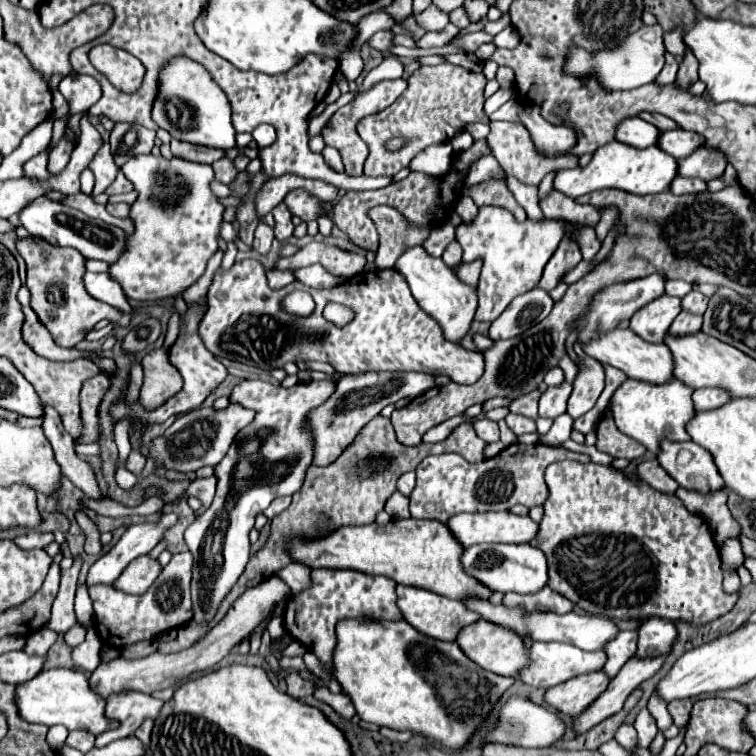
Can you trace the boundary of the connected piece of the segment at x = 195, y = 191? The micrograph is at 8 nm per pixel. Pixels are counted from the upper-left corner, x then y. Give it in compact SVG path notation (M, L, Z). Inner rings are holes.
M132 156L122 168L124 176L134 184L138 190L138 197L132 204L130 218L134 220L136 232L128 236L126 242L126 252L118 262L110 266L110 276L120 282L124 288L124 294L134 300L158 300L158 298L168 298L176 296L178 292L184 292L190 284L196 282L198 276L202 276L208 258L216 252L218 248L218 234L220 234L220 222L222 222L222 212L224 206L218 202L218 198L210 192L210 182L214 180L212 166L208 164L196 164L188 162L182 158L172 158L164 160L162 156ZM166 188L176 188L178 194L168 200Z

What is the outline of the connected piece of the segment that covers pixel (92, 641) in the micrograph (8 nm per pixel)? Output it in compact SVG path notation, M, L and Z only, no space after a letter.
M96 632L86 634L86 640L80 646L72 648L74 666L88 670L88 672L94 672L94 668L100 664L100 656L98 656L100 646L102 646L102 640L98 638Z

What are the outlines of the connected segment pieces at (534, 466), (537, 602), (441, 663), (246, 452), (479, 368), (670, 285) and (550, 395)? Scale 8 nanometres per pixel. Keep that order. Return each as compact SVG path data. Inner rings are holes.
M512 444L504 448L498 456L488 458L488 462L470 464L460 454L428 456L416 468L416 488L410 494L410 514L412 518L434 518L448 522L448 518L462 512L488 512L488 510L508 510L514 504L524 504L528 508L544 504L548 498L548 488L544 484L544 470L558 460L590 462L588 454L570 452L566 448L554 448L544 444Z
M548 586L536 594L506 592L504 606L524 606L524 610L528 610L528 614L532 614L532 610L556 612L556 614L568 614L574 610L574 602L568 602L568 598L564 598L562 594L556 594Z
M342 620L336 626L336 636L336 680L350 696L358 716L366 722L388 726L398 732L408 730L412 734L426 736L428 740L440 742L452 752L460 752L466 748L478 726L490 718L502 694L516 682L516 678L506 678L482 670L466 654L462 654L456 642L440 642L424 636L404 620Z
M246 380L232 390L230 402L240 402L256 410L256 418L238 432L228 454L216 464L216 496L210 508L196 516L184 532L186 546L194 556L190 584L194 622L212 622L220 608L220 600L226 598L246 568L250 558L248 532L254 528L254 518L262 514L274 498L292 496L302 486L304 472L312 462L314 444L310 430L304 426L304 418L308 410L320 406L332 392L334 384L330 380L298 382L292 388L262 380Z
M258 260L234 262L228 270L216 270L208 290L208 312L200 322L200 338L214 356L224 356L262 370L284 368L286 362L320 360L338 372L358 374L364 370L382 372L426 372L446 374L458 384L474 384L484 374L484 354L448 342L440 324L418 306L404 276L396 270L362 272L340 282L332 290L314 290L302 282L292 282L282 290L270 290L266 270ZM294 290L304 290L314 298L314 312L308 318L294 316L282 308L282 300ZM326 302L352 308L354 318L338 328L322 314Z
M668 280L668 282L666 282L666 294L668 294L668 296L678 296L678 298L682 298L682 296L686 296L690 290L692 290L692 284L688 284L688 282L684 282L684 280Z
M564 382L562 386L556 386L556 388L548 388L540 396L540 416L556 418L560 414L566 414L570 392L572 392L572 384L568 384L568 382Z

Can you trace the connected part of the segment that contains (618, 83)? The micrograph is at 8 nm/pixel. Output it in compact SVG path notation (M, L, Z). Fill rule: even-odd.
M654 24L654 26L642 26L636 34L630 34L620 46L612 50L600 50L596 54L590 54L582 48L570 48L566 70L576 78L594 74L598 82L608 90L632 90L632 88L644 86L648 82L654 82L664 66L666 48L662 44L662 36L664 36L662 26Z

